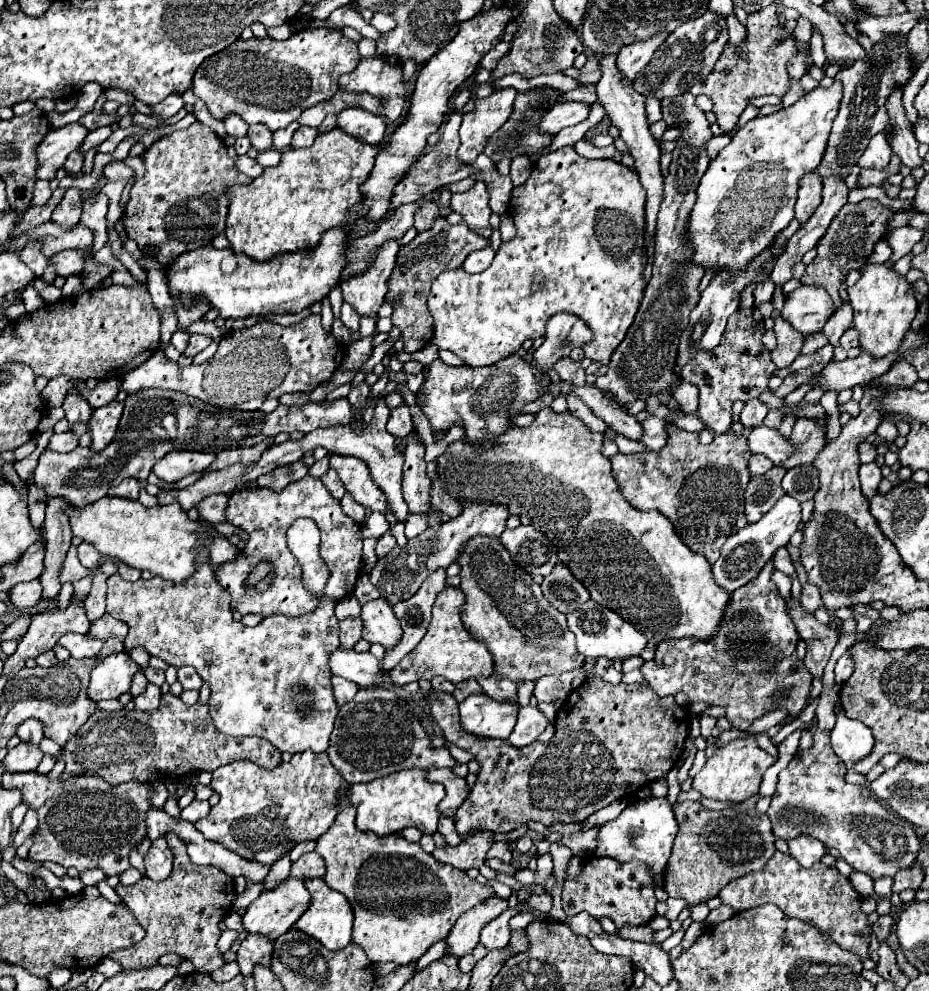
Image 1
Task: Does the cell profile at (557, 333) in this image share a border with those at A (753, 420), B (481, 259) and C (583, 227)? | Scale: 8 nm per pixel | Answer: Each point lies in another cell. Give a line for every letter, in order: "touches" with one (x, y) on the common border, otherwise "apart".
A: apart
B: apart
C: touches (579, 318)

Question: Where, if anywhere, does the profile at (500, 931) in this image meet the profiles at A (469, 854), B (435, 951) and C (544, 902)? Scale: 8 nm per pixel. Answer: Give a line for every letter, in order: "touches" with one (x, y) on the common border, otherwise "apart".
A: apart
B: apart
C: touches (537, 909)

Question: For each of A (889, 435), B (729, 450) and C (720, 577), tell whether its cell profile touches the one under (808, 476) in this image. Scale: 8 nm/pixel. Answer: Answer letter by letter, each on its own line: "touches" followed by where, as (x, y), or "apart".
A: apart
B: apart
C: touches (793, 497)

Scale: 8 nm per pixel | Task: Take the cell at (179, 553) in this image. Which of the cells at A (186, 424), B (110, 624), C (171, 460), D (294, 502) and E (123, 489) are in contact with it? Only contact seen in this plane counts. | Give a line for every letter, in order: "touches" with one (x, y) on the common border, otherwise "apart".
A: touches (90, 502)
B: apart
C: apart
D: touches (230, 561)
E: touches (121, 497)

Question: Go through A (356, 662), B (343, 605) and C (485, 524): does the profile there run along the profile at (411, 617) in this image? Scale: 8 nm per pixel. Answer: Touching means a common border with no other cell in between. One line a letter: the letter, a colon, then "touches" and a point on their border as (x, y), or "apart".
A: touches (382, 668)
B: apart
C: touches (420, 586)

